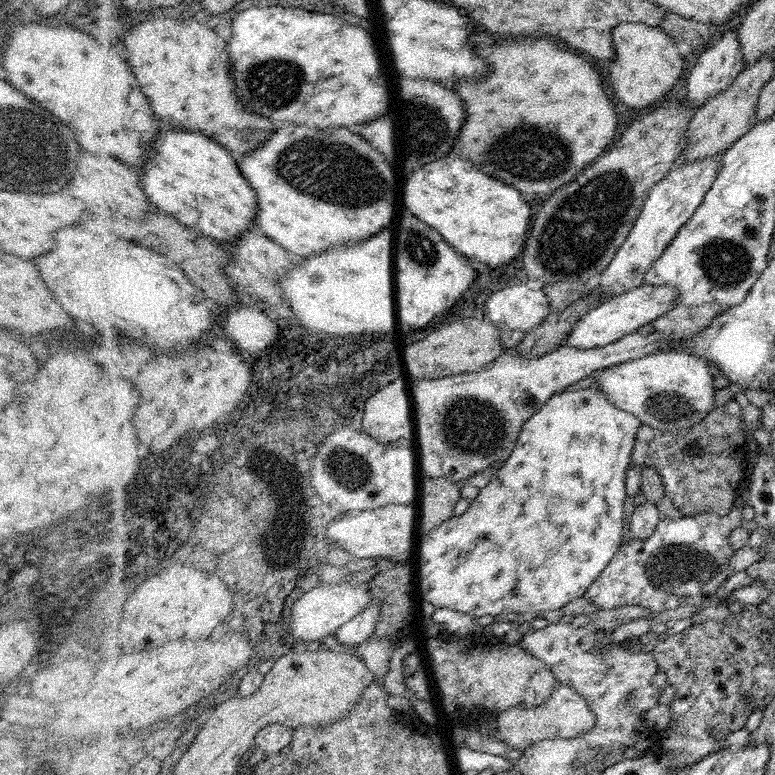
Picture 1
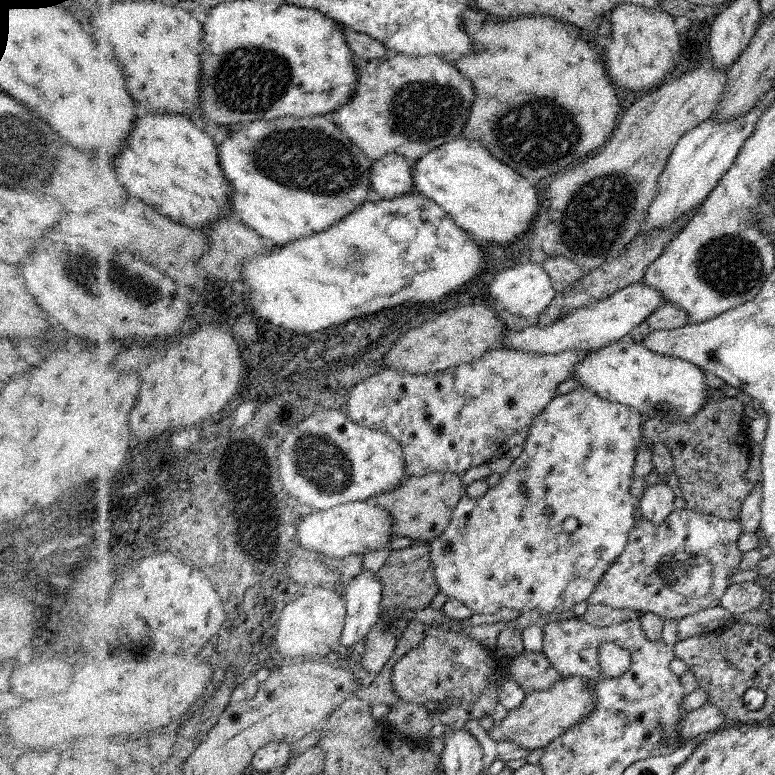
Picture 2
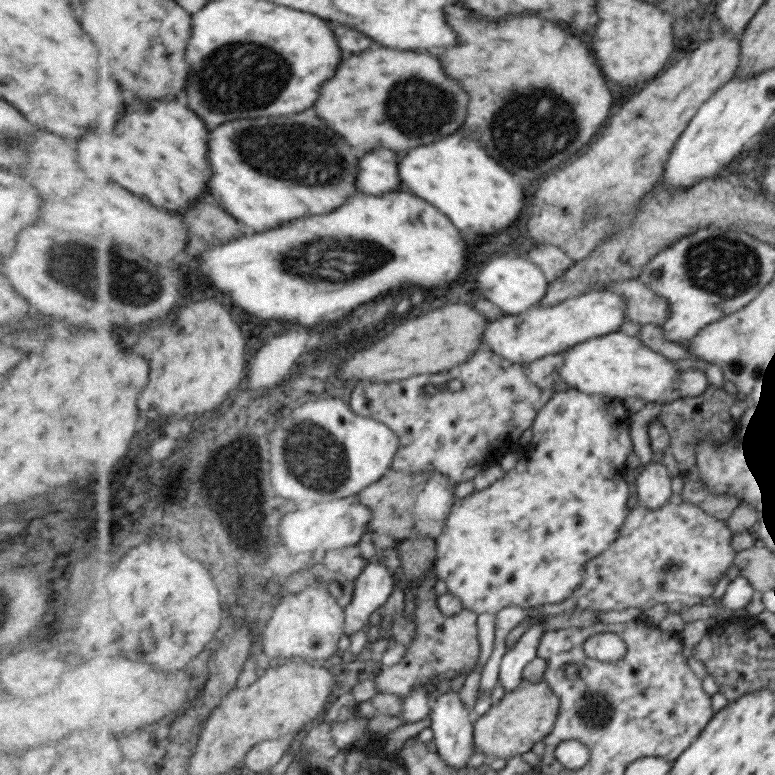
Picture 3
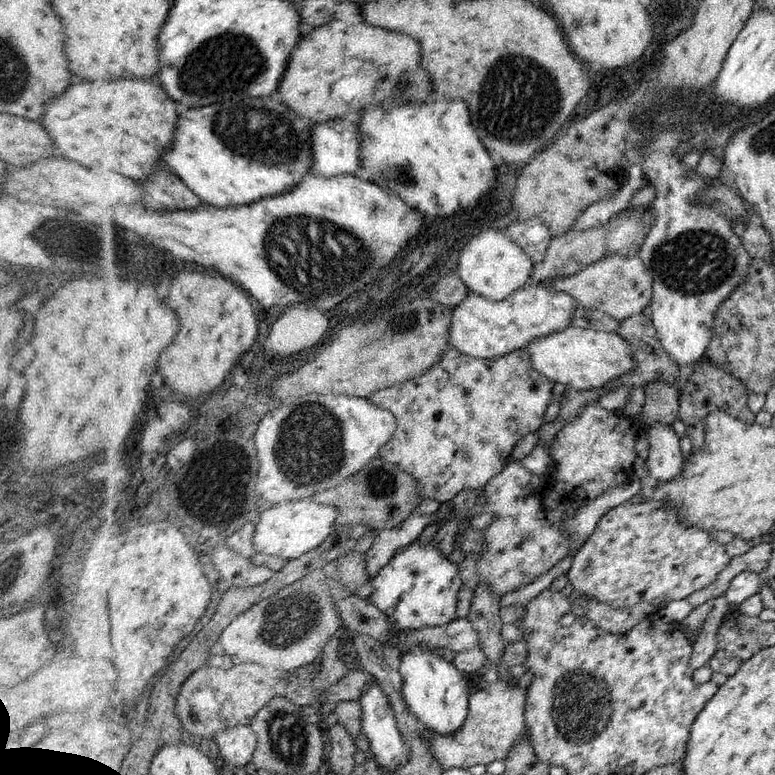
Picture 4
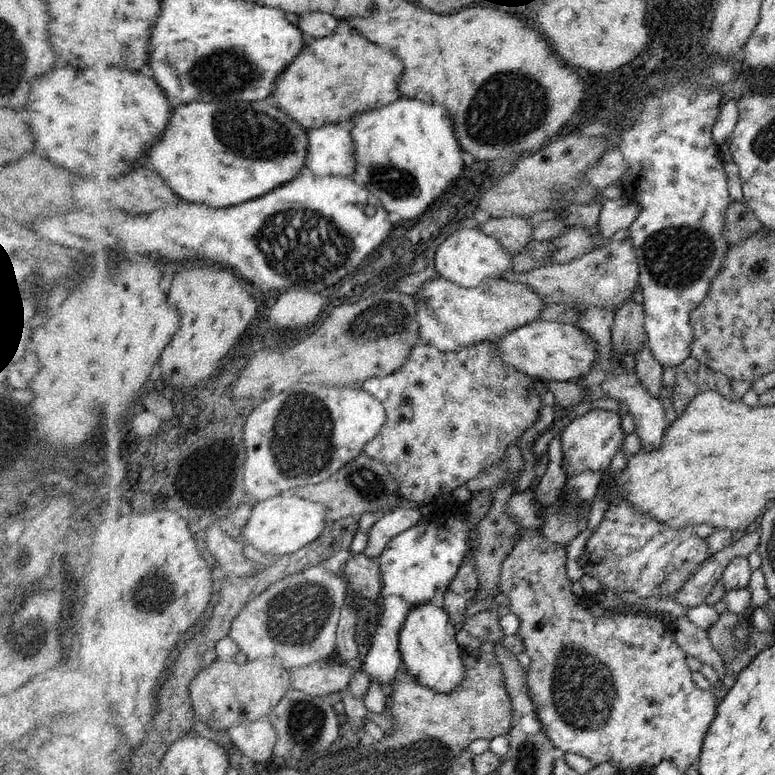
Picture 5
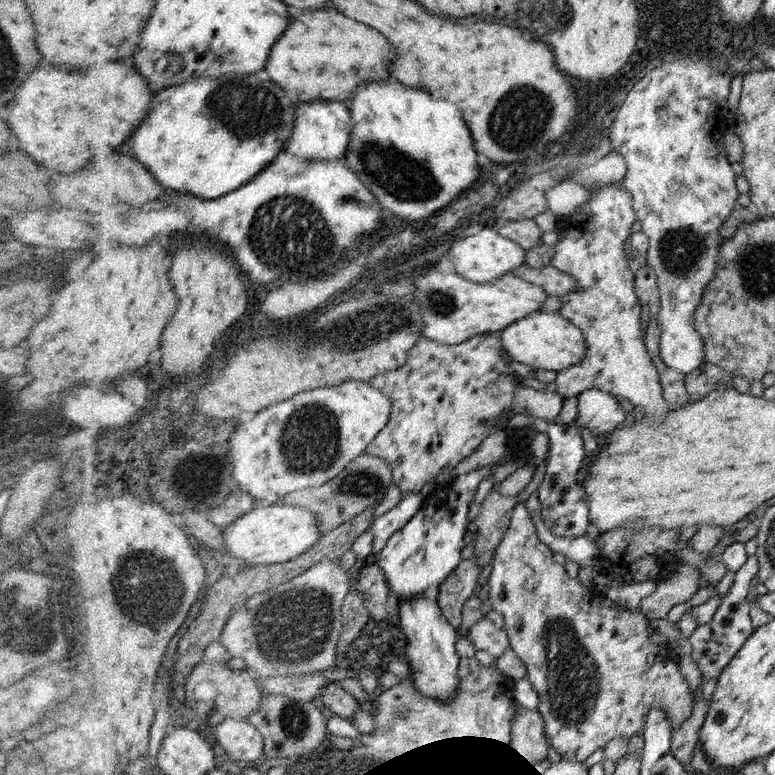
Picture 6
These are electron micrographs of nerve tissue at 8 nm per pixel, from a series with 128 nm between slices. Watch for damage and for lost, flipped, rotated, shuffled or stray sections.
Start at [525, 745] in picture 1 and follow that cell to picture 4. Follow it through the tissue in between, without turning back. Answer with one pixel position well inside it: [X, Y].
[498, 722]

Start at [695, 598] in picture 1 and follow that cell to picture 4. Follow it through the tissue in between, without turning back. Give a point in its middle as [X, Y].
[642, 554]

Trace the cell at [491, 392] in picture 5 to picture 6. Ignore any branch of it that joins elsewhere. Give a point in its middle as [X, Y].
[445, 398]

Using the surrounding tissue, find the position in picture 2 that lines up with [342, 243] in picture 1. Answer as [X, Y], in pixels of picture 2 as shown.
[332, 235]

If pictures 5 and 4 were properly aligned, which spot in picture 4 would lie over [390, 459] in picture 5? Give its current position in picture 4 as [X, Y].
[396, 458]

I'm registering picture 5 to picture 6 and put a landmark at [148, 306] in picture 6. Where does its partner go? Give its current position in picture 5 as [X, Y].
[150, 304]

